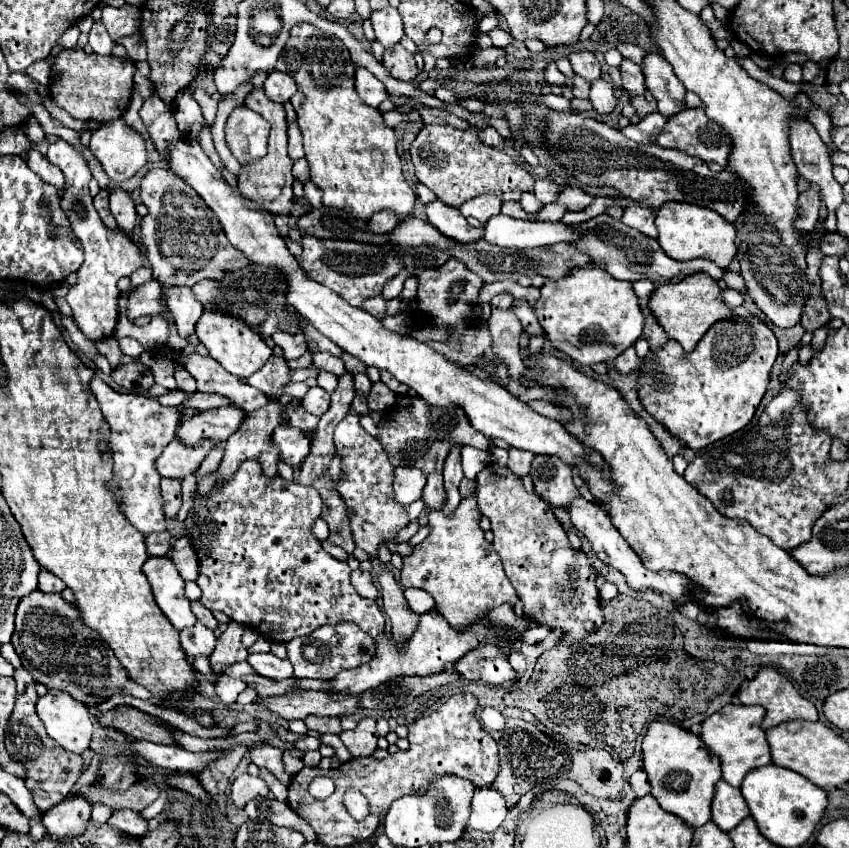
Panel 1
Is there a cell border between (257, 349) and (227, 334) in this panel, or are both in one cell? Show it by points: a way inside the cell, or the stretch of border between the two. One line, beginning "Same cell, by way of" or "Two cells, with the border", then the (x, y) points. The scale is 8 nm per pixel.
Same cell, by way of (242, 348)

